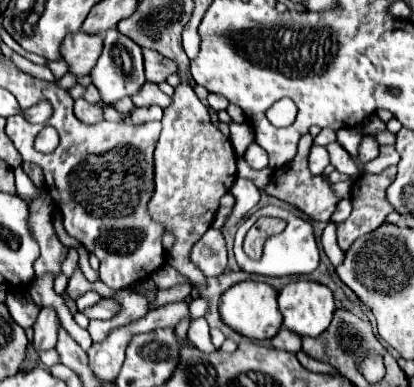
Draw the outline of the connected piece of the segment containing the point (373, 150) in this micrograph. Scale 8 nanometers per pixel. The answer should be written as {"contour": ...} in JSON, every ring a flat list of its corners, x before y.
{"contour":[[364,135,362,141,360,141,360,145,358,145,358,161,360,163,368,163,368,161,376,159,378,149,380,149,378,141,372,135]]}

